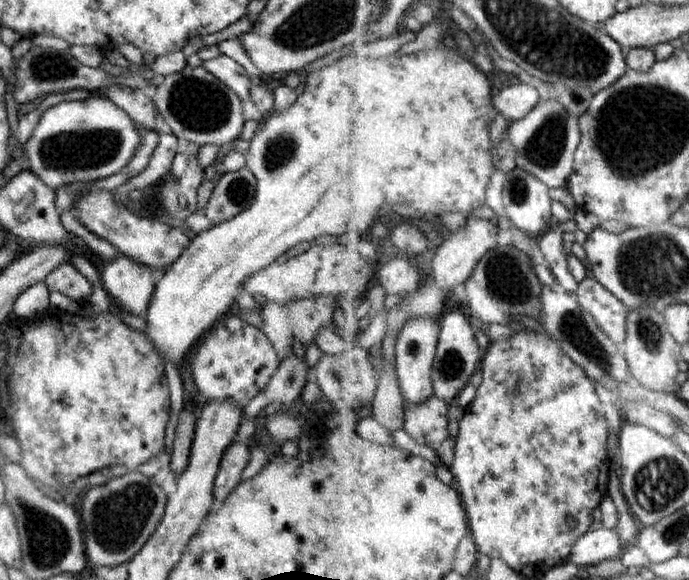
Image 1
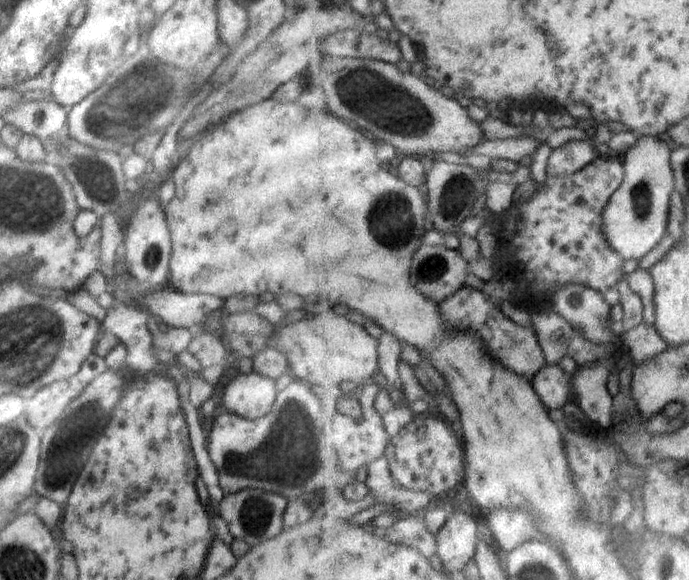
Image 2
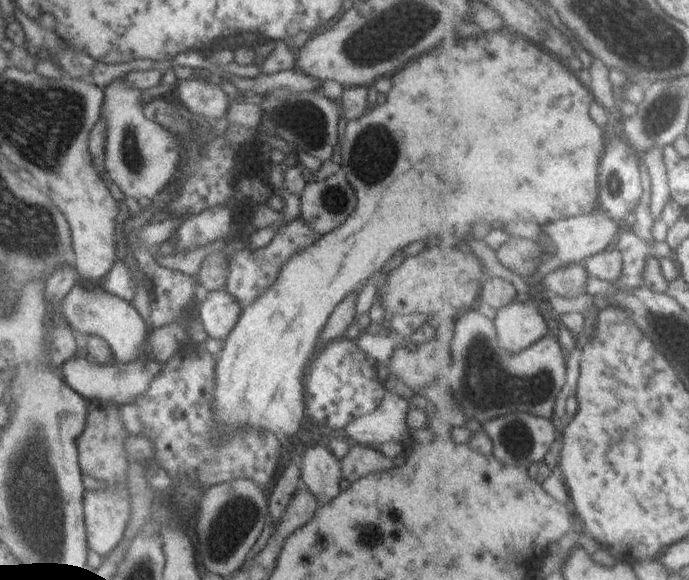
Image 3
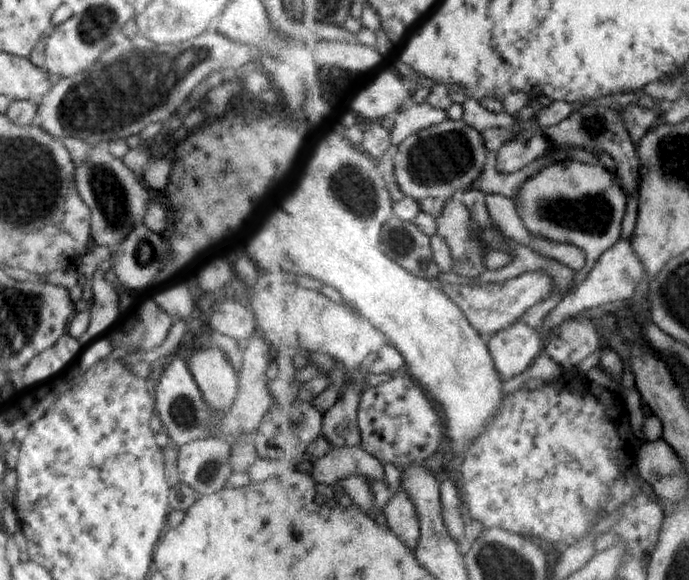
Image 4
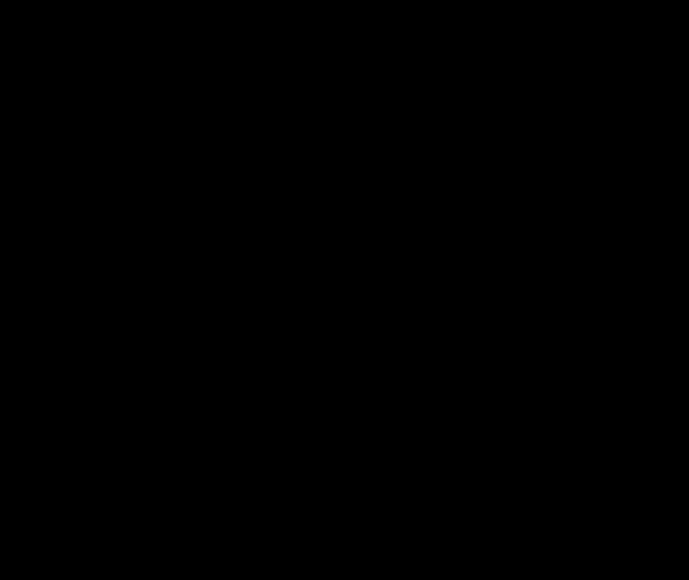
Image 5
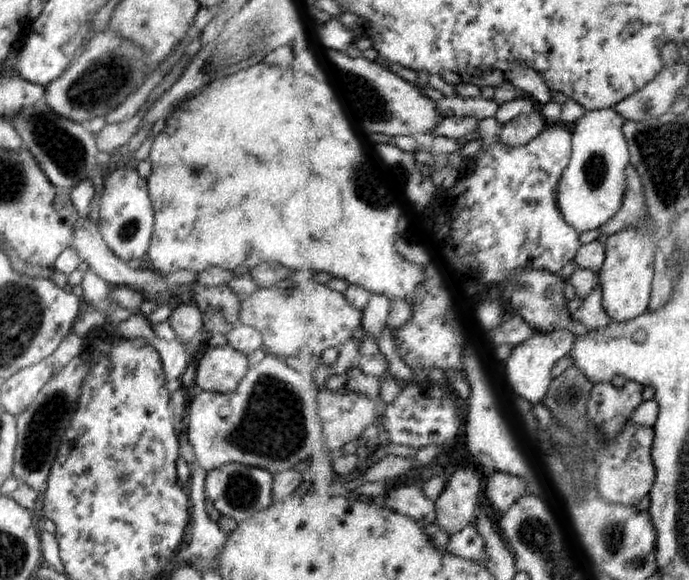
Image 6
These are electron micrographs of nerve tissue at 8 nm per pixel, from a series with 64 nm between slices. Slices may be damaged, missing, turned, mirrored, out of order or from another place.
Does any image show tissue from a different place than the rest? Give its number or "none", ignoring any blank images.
none

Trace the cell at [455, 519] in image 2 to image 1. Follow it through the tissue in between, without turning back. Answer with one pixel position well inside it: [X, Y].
[234, 460]

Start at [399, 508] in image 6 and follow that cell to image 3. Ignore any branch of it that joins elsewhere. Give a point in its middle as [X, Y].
[361, 460]

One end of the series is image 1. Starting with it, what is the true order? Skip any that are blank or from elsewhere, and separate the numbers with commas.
1, 4, 3, 2, 6

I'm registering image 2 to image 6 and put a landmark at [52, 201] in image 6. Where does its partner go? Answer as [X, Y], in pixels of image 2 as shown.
[75, 224]

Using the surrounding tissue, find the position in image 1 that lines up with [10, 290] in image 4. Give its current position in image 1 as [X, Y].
[644, 237]

